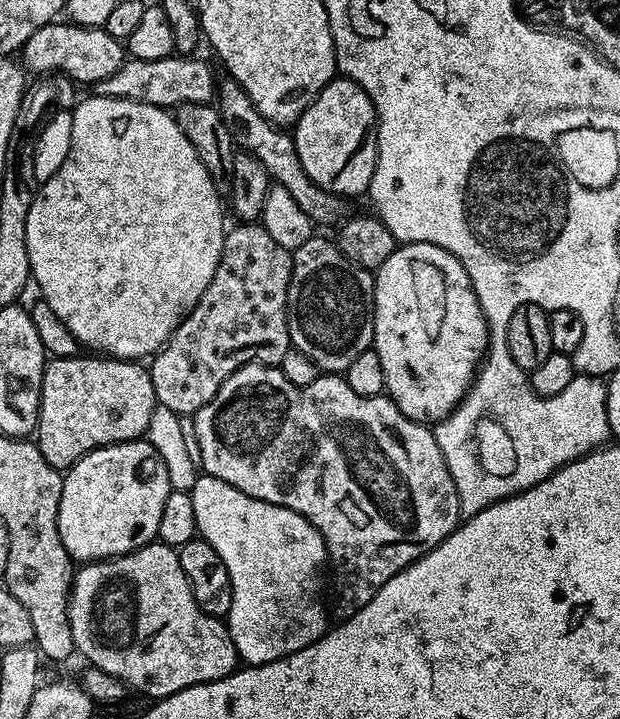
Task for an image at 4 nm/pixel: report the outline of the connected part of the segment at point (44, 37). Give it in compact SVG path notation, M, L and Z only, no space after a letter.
M51 22L30 35L22 49L22 64L32 74L63 74L77 85L94 86L102 78L110 78L124 65L126 48L102 28L82 28L71 22Z

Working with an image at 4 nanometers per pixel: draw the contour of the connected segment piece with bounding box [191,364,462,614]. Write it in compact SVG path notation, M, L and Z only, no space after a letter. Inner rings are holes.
M244 364L237 372L230 374L226 382L222 382L218 394L214 394L210 403L194 413L192 422L192 428L196 431L194 448L198 453L198 464L207 475L222 478L222 482L230 482L230 486L242 490L242 494L250 494L250 498L258 498L274 506L286 506L286 510L294 510L294 514L302 514L302 518L309 520L320 531L324 544L328 547L330 572L336 575L336 600L345 608L345 613L351 614L366 606L366 602L370 602L370 598L374 598L374 594L378 594L378 590L382 590L382 586L386 586L386 582L390 582L394 574L410 567L418 558L434 550L434 546L441 544L461 523L458 490L442 458L442 450L436 441L435 431L429 425L419 424L417 420L406 418L402 410L398 410L396 401L387 395L354 394L354 390L350 390L347 379L343 375L321 374L317 380L310 382L310 386L296 388L294 382L290 382L279 367L271 364Z

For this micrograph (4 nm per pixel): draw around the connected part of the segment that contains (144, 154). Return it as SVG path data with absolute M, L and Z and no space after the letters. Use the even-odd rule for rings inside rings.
M89 94L71 109L71 116L68 153L57 166L56 173L45 184L43 181L37 187L34 202L30 202L30 214L26 217L26 254L30 262L30 276L34 284L40 287L39 295L50 306L50 310L54 310L54 314L66 322L70 334L74 334L74 338L85 349L107 354L117 360L140 362L155 356L164 347L164 343L172 337L173 330L183 322L198 298L202 298L206 286L210 286L210 278L214 278L214 270L218 270L218 262L222 258L226 208L225 205L224 208L220 205L221 193L216 191L210 174L206 174L206 166L200 161L194 146L190 146L180 125L165 109L155 108L152 104L139 104L133 100L115 100L109 96Z

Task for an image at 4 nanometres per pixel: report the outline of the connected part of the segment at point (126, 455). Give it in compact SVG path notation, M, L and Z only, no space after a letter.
M146 438L96 448L67 469L63 478L58 534L73 561L125 556L157 539L162 506L173 489L165 463Z

